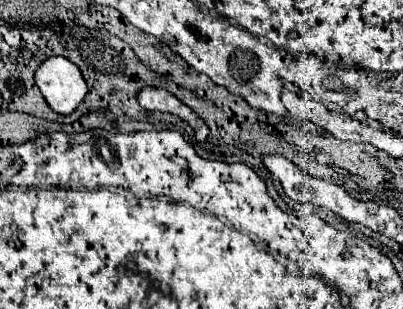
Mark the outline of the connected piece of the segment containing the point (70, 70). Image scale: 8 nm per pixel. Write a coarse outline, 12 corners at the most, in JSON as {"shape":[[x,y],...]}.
{"shape":[[49,57],[35,73],[55,113],[73,113],[89,87],[75,63]]}

